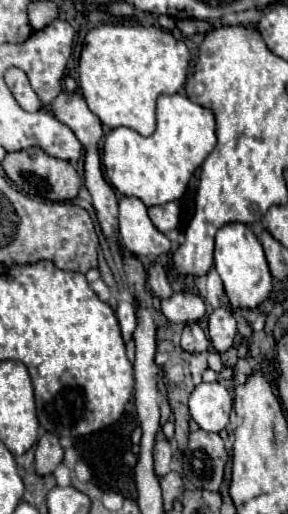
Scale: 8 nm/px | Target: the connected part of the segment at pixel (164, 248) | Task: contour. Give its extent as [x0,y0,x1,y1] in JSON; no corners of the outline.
[119,196,171,256]

